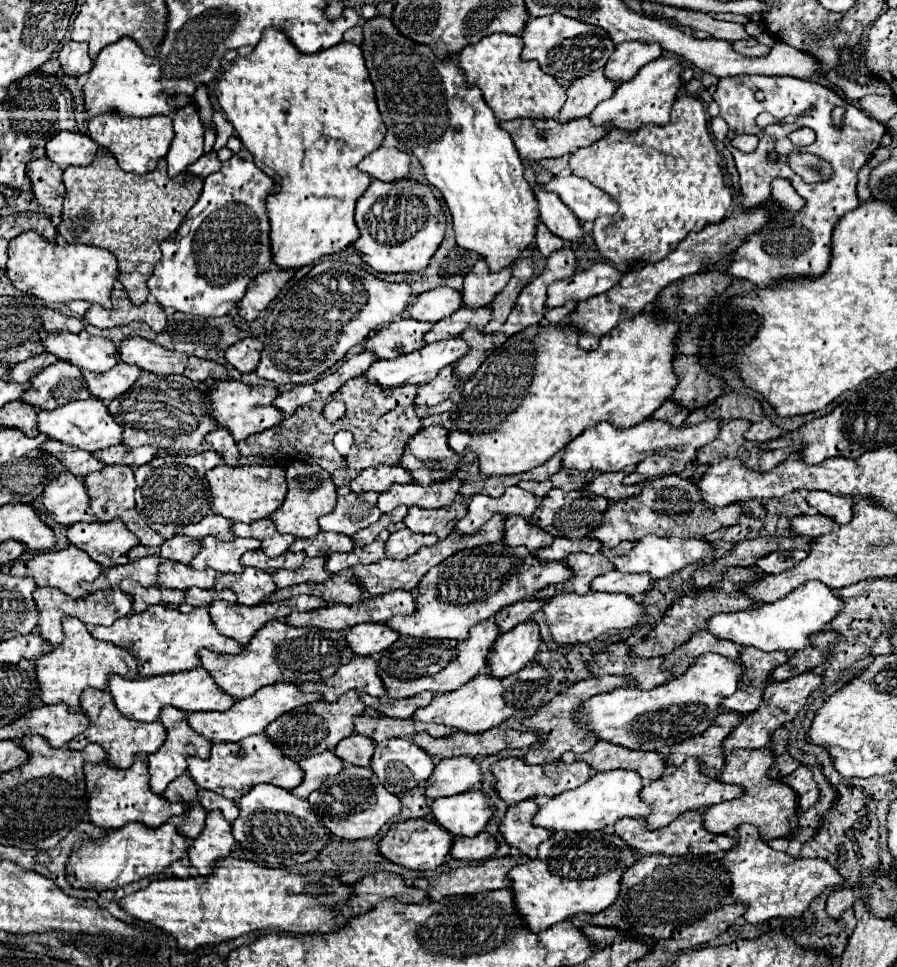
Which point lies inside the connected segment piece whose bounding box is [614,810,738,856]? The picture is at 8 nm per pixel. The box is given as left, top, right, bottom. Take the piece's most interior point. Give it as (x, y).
(686, 835)

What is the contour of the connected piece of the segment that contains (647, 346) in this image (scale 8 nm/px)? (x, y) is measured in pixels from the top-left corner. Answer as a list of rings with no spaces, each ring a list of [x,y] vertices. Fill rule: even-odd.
[[[642,312],[602,336],[598,348],[590,352],[578,348],[578,332],[570,326],[530,326],[514,334],[482,362],[472,378],[462,384],[462,398],[450,416],[450,448],[458,456],[474,452],[484,478],[508,476],[528,472],[548,462],[560,448],[580,436],[586,428],[600,422],[612,422],[612,426],[618,426],[620,430],[640,424],[650,418],[676,388],[676,374],[672,370],[672,338],[676,332],[676,324],[668,318],[658,320],[654,312]]]

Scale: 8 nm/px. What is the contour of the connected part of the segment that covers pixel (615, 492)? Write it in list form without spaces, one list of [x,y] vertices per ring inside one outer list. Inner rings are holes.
[[[608,472],[608,474],[598,474],[584,490],[588,490],[590,494],[608,498],[612,502],[616,500],[624,500],[630,498],[632,494],[638,494],[642,490],[642,484],[634,484],[634,486],[624,486],[624,472]]]

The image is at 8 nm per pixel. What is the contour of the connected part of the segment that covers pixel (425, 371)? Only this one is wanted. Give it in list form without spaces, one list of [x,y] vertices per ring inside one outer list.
[[[456,336],[452,340],[444,340],[444,342],[436,342],[436,344],[426,344],[424,348],[412,352],[412,354],[404,354],[400,358],[392,358],[392,360],[374,360],[372,366],[364,372],[366,380],[372,384],[380,384],[384,388],[392,388],[392,386],[402,386],[402,384],[426,384],[432,378],[436,378],[436,374],[444,368],[454,364],[456,360],[460,360],[464,354],[468,352],[468,344]]]

